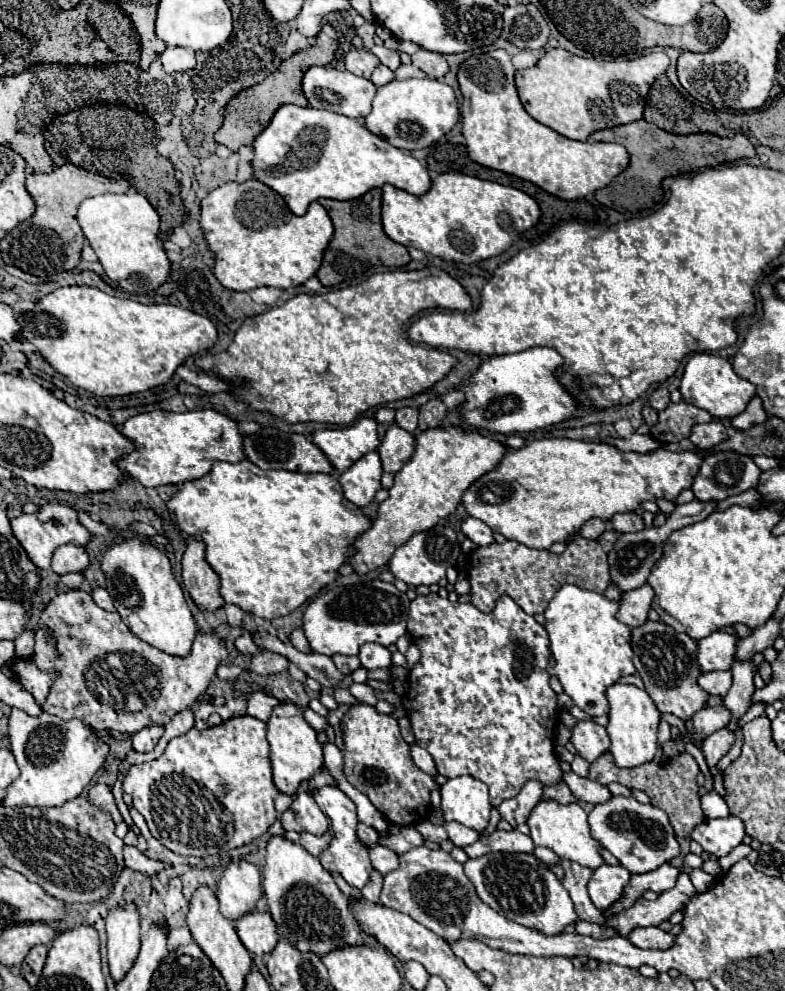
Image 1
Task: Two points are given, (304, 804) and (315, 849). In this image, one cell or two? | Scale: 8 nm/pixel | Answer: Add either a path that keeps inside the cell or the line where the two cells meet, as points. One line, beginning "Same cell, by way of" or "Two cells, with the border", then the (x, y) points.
Two cells, with the border (286, 831), (297, 831), (298, 833), (308, 832), (312, 835), (317, 836), (322, 836), (324, 835), (324, 833), (328, 832)

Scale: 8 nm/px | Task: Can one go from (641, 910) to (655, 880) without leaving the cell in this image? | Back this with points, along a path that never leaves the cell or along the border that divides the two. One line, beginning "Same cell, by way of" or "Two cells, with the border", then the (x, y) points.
Two cells, with the border (607, 920), (610, 920), (615, 914), (629, 909), (638, 899), (642, 898)

